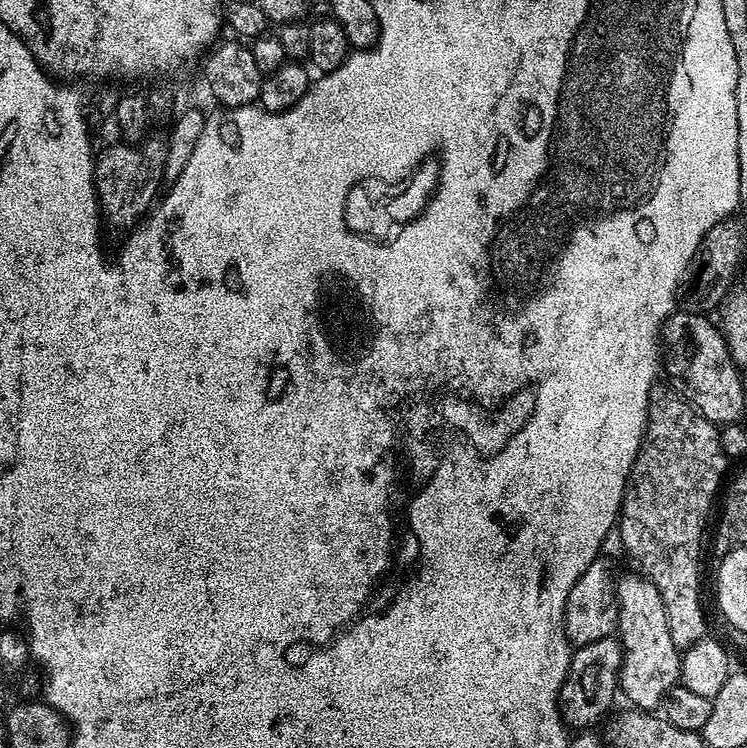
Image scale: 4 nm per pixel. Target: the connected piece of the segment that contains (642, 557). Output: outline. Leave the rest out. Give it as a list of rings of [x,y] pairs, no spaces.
[[[667,387],[653,388],[648,399],[648,425],[620,504],[618,533],[629,558],[640,567],[637,568],[639,575],[646,577],[658,594],[662,594],[670,638],[674,638],[676,648],[683,650],[705,639],[707,633],[704,632],[708,628],[704,621],[704,604],[700,601],[700,539],[704,536],[704,523],[708,520],[712,499],[730,461],[720,445],[720,428],[702,418],[702,414],[690,407],[675,387]]]

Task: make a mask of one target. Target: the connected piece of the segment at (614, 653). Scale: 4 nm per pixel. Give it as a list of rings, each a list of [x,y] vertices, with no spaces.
[[[615,635],[598,638],[598,642],[590,642],[573,651],[560,691],[560,716],[569,729],[591,729],[611,710],[616,696],[618,700],[620,662],[623,657],[624,651]]]

